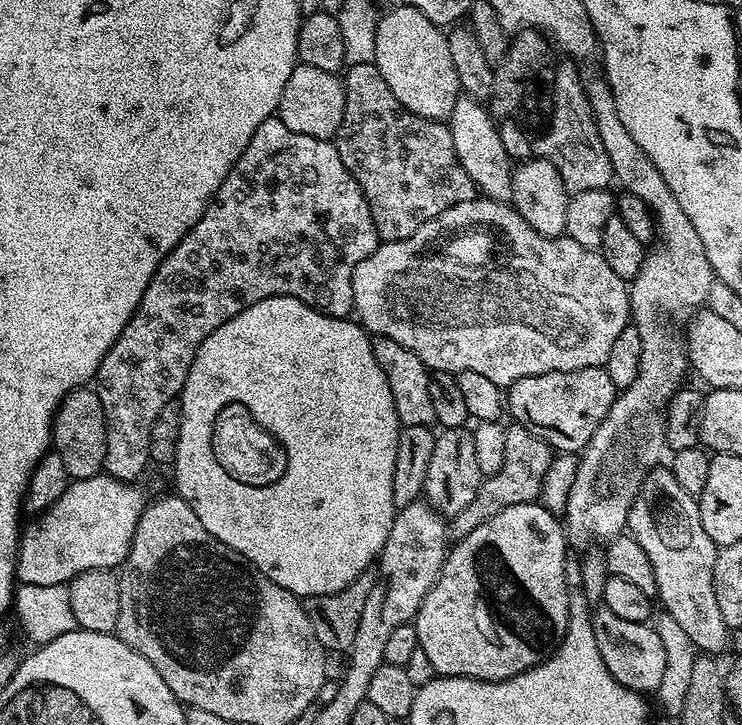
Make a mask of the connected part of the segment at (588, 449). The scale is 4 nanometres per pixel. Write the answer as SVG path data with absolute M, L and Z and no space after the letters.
M596 74L584 80L584 89L592 115L596 117L598 138L602 138L602 146L606 146L606 154L610 154L615 183L620 183L623 191L646 202L652 212L660 248L652 246L647 249L642 270L638 270L628 290L630 320L642 337L640 376L617 395L606 418L579 453L578 474L574 474L574 486L570 486L562 513L571 547L579 550L589 547L588 536L592 542L608 542L627 529L630 506L640 492L642 482L652 469L661 467L664 452L666 456L664 418L668 403L685 383L684 375L690 372L686 329L689 319L707 305L714 279L702 238L698 238L698 230L694 230L694 222L690 222L686 210L678 206L678 198L670 194L670 186L666 186L666 178L658 174L658 166L650 162L642 146L630 138L630 130L622 126L608 81L603 75Z

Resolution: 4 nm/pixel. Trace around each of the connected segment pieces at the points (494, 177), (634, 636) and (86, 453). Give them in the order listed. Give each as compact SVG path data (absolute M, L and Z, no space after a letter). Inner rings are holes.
M461 95L460 100L454 102L454 110L448 115L446 123L454 138L458 162L462 162L466 174L470 174L476 183L479 195L489 200L511 201L514 162L502 147L500 129L489 109L481 101Z
M603 606L592 612L592 625L594 642L598 642L598 654L602 654L606 670L610 670L610 674L614 674L614 678L630 690L641 694L655 693L666 667L666 651L655 630L647 623L626 622L618 618L618 614L610 614L610 610Z
M91 387L75 388L56 407L56 416L52 419L51 447L62 458L62 466L66 466L72 480L101 475L106 458L106 418L102 402Z

